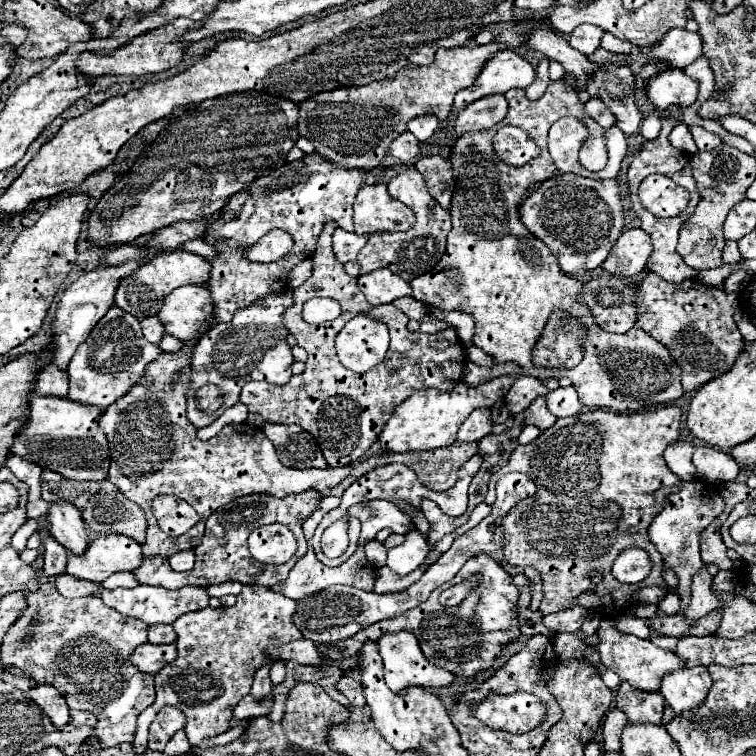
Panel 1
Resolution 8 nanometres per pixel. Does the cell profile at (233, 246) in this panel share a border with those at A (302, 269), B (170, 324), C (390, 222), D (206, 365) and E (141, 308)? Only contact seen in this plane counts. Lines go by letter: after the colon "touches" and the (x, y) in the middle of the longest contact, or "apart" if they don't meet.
A: touches (286, 280)
B: touches (211, 303)
C: touches (352, 208)
D: touches (247, 307)
E: touches (209, 270)

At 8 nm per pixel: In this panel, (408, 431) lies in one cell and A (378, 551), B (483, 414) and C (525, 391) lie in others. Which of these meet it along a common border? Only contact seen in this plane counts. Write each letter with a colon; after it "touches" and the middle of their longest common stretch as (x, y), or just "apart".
A: apart
B: touches (467, 417)
C: touches (509, 387)

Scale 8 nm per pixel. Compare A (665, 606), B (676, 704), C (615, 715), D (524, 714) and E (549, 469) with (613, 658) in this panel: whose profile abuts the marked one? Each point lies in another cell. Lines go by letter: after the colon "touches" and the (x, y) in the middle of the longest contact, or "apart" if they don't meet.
A: apart
B: touches (666, 673)
C: apart
D: apart
E: touches (608, 618)

